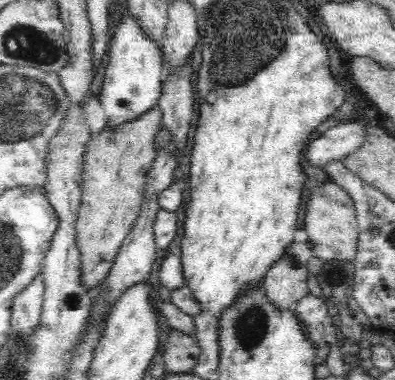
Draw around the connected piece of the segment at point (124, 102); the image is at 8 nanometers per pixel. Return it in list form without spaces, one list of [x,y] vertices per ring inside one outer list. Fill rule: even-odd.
[[[124,16],[113,35],[110,35],[105,58],[108,62],[97,98],[100,100],[102,110],[103,131],[110,132],[124,128],[130,122],[136,122],[140,116],[157,107],[162,96],[164,81],[159,46],[148,43],[128,16]]]

